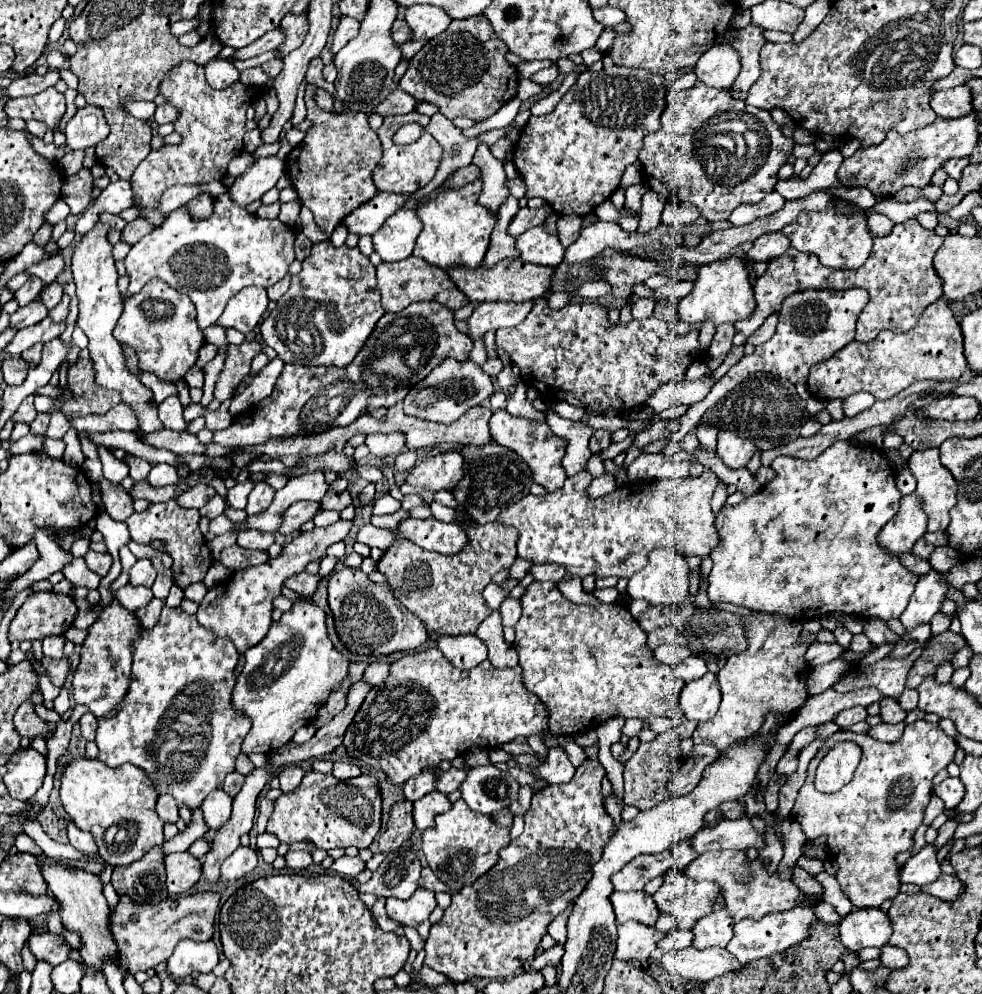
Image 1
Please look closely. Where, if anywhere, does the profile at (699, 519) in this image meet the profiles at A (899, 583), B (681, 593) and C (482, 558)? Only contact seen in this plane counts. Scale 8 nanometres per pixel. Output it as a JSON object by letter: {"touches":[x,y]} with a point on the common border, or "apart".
{"A":{"touches":[717,535]},"B":{"touches":[656,549]},"C":{"touches":[517,534]}}

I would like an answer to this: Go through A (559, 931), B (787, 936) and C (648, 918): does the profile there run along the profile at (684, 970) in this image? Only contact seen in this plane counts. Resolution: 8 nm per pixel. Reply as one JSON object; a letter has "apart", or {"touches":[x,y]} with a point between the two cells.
{"A":"apart","B":{"touches":[735,956]},"C":"apart"}

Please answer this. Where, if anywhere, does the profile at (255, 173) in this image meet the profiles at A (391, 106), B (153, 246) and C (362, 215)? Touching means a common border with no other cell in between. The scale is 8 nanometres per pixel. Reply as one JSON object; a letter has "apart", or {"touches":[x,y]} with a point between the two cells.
{"A":"apart","B":{"touches":[234,203]},"C":"apart"}

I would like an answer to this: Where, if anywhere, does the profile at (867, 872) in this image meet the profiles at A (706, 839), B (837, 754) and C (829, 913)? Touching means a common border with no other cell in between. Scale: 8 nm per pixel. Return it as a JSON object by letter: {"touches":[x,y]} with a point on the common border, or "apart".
{"A":"apart","B":{"touches":[853,772]},"C":"apart"}

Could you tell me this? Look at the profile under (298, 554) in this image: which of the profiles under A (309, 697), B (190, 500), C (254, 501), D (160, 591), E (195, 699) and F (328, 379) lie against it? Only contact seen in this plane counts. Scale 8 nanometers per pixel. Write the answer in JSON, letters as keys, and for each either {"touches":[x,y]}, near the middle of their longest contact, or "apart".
{"A":{"touches":[261,640]},"B":"apart","C":"apart","D":"apart","E":{"touches":[217,635]},"F":"apart"}

